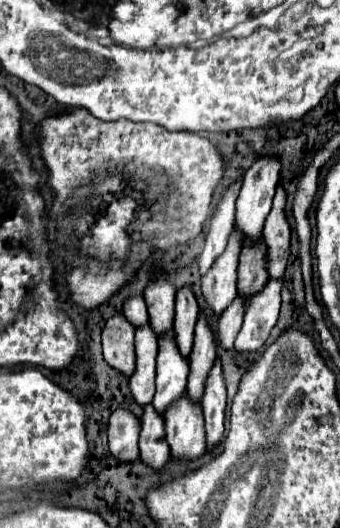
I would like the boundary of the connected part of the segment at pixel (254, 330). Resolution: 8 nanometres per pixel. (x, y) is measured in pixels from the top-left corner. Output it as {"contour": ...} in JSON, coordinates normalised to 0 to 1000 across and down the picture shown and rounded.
{"contour":[[[788,528],[782,544],[735,563],[718,616],[694,638],[694,661],[706,669],[759,665],[782,650],[800,619],[818,608],[829,540],[835,528]]]}

